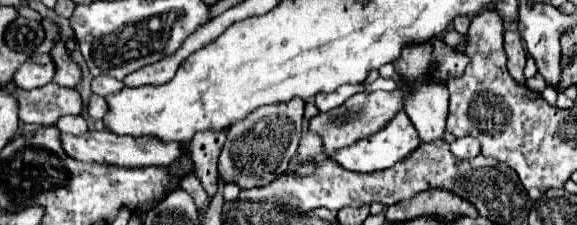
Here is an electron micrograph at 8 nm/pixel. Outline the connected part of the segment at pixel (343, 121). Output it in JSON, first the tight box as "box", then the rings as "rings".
{"box":[309,85,405,155],"rings":[[[399,85],[399,89],[393,93],[387,93],[387,91],[357,93],[351,99],[347,99],[347,103],[337,107],[335,111],[319,113],[317,117],[313,117],[309,127],[311,131],[323,135],[323,151],[325,155],[331,155],[331,151],[337,151],[339,147],[347,147],[355,143],[355,139],[363,139],[363,135],[371,135],[379,131],[379,127],[383,127],[387,119],[391,119],[399,109],[403,109],[403,95],[405,95],[403,85]]]}

